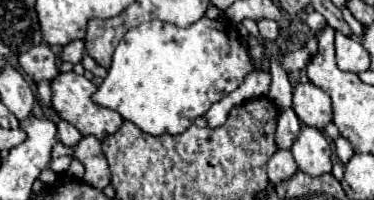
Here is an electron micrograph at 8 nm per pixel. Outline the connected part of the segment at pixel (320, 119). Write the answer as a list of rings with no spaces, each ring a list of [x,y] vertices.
[[[311,81],[299,83],[293,91],[293,111],[305,125],[323,129],[331,121],[331,99]]]

